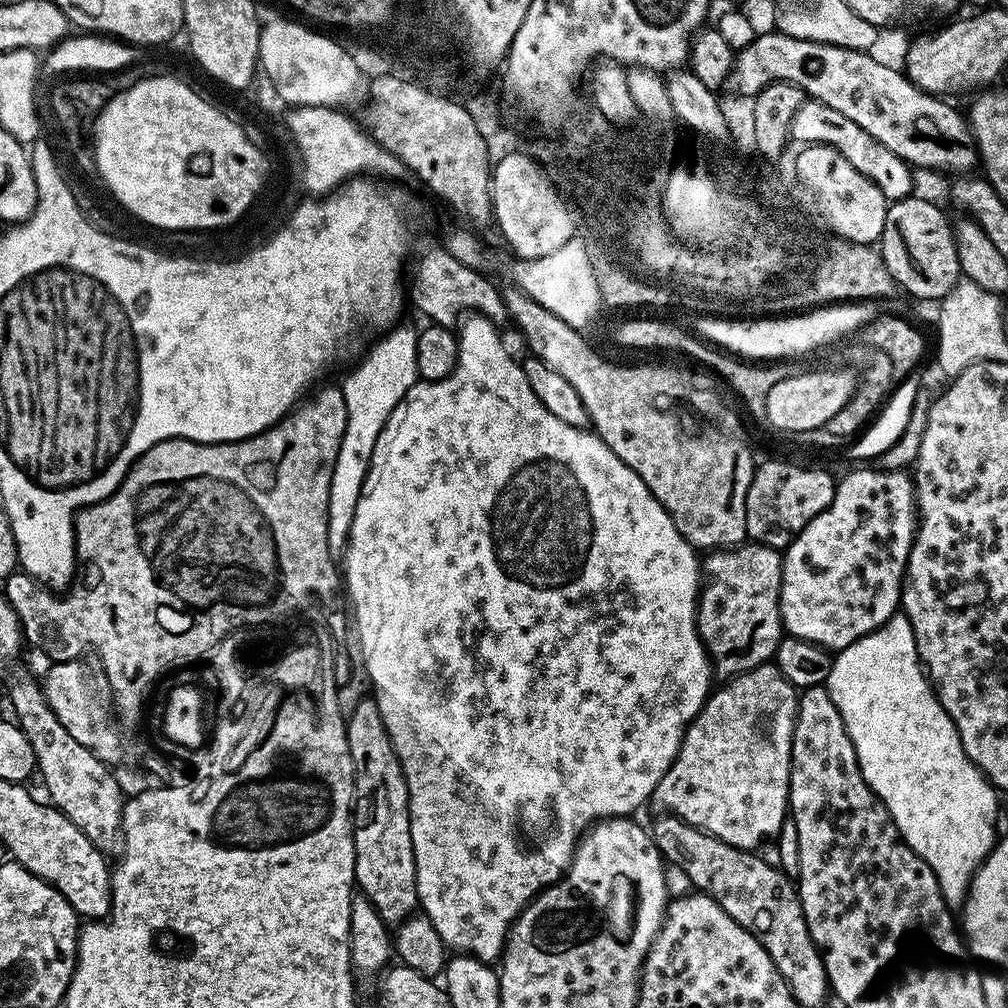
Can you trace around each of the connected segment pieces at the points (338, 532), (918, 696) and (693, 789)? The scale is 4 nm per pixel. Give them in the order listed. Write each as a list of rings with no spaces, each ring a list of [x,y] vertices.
[[[393,327],[387,334],[381,335],[384,337],[373,346],[372,353],[368,356],[368,364],[362,365],[342,384],[346,398],[346,434],[342,434],[342,446],[338,446],[338,458],[334,462],[326,526],[326,538],[330,554],[334,558],[343,557],[344,549],[348,547],[354,510],[362,494],[362,486],[372,461],[372,451],[378,442],[378,434],[382,434],[390,414],[395,408],[399,408],[404,395],[414,387],[418,332],[415,327],[400,327]]]
[[[903,614],[891,616],[882,627],[876,628],[862,638],[858,638],[850,646],[839,649],[832,656],[832,669],[828,675],[826,687],[830,698],[834,698],[834,706],[838,706],[838,714],[842,714],[842,722],[850,734],[850,742],[856,751],[858,766],[862,770],[866,782],[872,787],[872,793],[884,803],[886,810],[892,815],[892,821],[896,823],[896,828],[900,831],[903,840],[925,860],[930,866],[930,870],[934,870],[934,874],[938,878],[940,892],[944,896],[944,901],[948,903],[949,909],[959,909],[963,905],[965,896],[968,895],[968,883],[971,882],[973,873],[976,872],[981,861],[991,852],[993,844],[998,839],[998,831],[996,832],[995,826],[992,825],[996,820],[996,795],[998,795],[998,792],[992,781],[981,772],[979,766],[966,754],[950,714],[946,714],[939,698],[936,697],[935,691],[921,665],[920,655],[916,653],[916,639],[908,617]]]
[[[775,663],[760,664],[757,668],[751,668],[749,672],[742,672],[738,676],[733,676],[727,681],[725,688],[717,687],[704,702],[704,708],[692,720],[684,730],[684,738],[680,742],[680,748],[676,751],[676,757],[672,764],[662,774],[656,789],[652,791],[651,799],[656,800],[656,804],[665,813],[677,816],[679,820],[685,820],[688,824],[693,824],[696,828],[701,828],[704,832],[709,832],[711,836],[716,836],[722,842],[726,842],[735,848],[745,850],[759,849],[759,844],[763,840],[771,841],[779,836],[782,822],[789,815],[788,811],[788,779],[790,778],[790,746],[792,745],[792,730],[796,721],[796,702],[798,690],[780,672]]]

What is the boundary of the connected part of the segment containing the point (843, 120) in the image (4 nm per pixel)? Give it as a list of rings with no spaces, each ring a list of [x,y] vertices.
[[[811,98],[805,99],[803,106],[798,110],[796,121],[792,123],[791,139],[795,143],[797,140],[797,145],[800,146],[825,144],[838,150],[838,154],[842,154],[842,158],[846,158],[846,162],[850,162],[850,166],[858,170],[858,174],[870,178],[870,182],[874,182],[874,186],[882,190],[882,194],[889,202],[904,200],[907,196],[913,195],[912,175],[914,172],[910,165],[902,158],[898,158],[894,150],[882,146],[878,138],[870,138],[870,134],[866,134],[866,130],[862,130],[858,122],[850,122],[846,114],[838,114],[838,110],[830,110],[830,106],[822,102]]]

